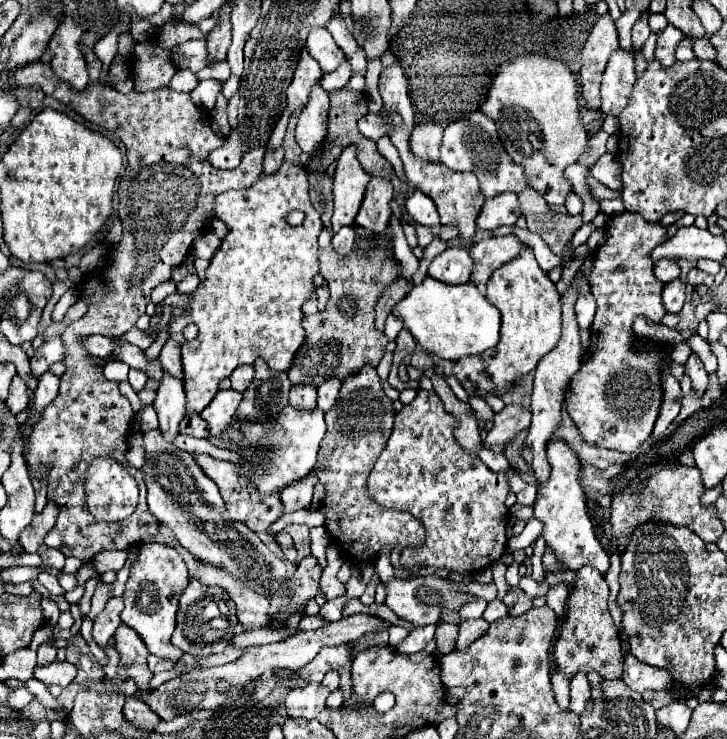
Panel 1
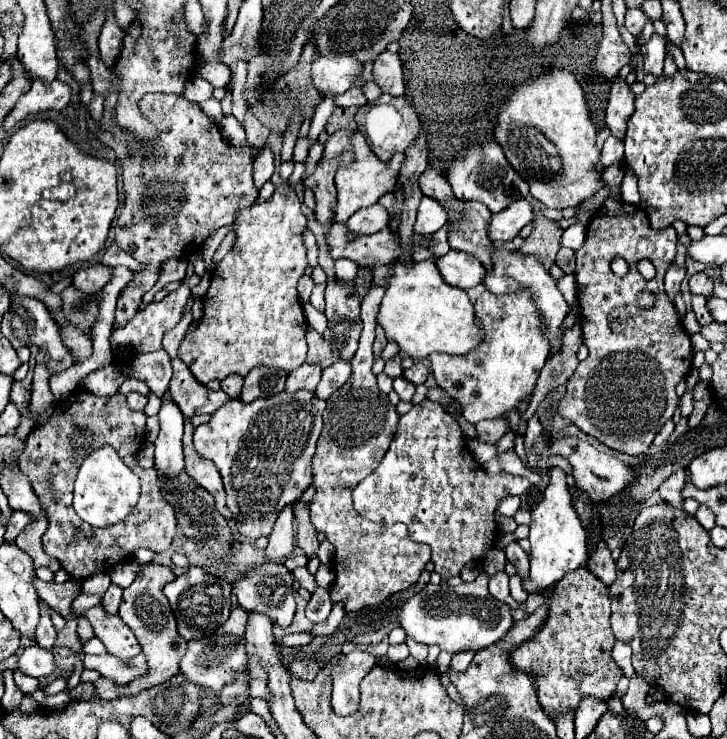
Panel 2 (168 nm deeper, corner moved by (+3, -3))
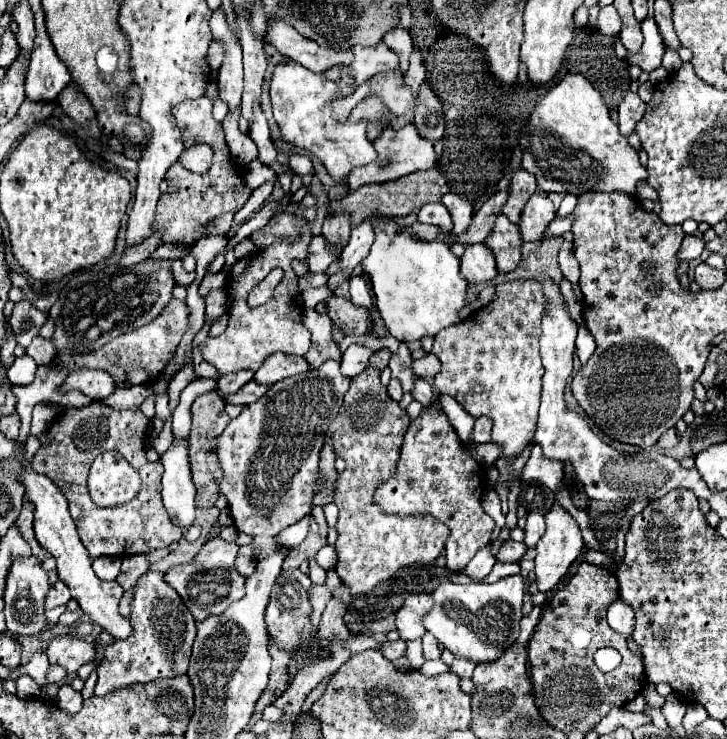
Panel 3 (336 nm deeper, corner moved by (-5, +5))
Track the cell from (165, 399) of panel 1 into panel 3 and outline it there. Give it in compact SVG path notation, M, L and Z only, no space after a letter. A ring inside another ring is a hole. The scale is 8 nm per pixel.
M173 438L169 450L161 456L161 464L165 468L163 482L161 482L163 484L163 504L165 504L171 520L177 526L187 528L195 520L195 484L191 480L191 468L189 468L189 440Z

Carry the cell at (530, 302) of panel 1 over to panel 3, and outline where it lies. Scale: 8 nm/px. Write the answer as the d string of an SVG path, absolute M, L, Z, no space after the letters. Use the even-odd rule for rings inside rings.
M513 280L513 282L501 282L495 286L495 298L481 310L473 312L467 320L457 324L455 328L447 328L447 332L439 332L433 342L433 354L441 360L441 372L435 376L435 390L439 394L449 394L453 396L471 416L489 416L493 420L493 442L503 446L501 456L517 456L529 442L533 442L533 432L537 426L537 410L539 410L539 392L541 392L541 378L543 378L543 364L541 364L541 352L539 352L539 324L541 324L541 314L545 310L545 298L541 298L541 288L535 280Z

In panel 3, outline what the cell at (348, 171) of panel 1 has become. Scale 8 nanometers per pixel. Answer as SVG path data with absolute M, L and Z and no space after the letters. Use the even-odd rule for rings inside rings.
M407 124L405 128L401 130L391 130L391 128L385 128L373 142L379 158L367 166L359 166L359 168L353 168L351 174L347 176L347 186L349 186L349 192L355 192L359 186L365 186L365 184L383 184L383 182L389 182L389 180L397 180L401 176L407 176L411 172L417 172L417 170L427 170L427 168L433 168L435 162L437 162L437 156L433 152L433 144L423 140L419 134L417 134L417 128L413 124ZM385 158L389 158L387 164L379 164L383 162Z

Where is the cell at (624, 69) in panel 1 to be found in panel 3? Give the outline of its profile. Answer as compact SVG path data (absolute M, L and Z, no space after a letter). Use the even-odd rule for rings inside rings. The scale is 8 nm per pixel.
M627 92L623 102L619 104L619 130L625 138L629 138L635 130L635 124L643 118L645 114L645 102L639 98L635 92Z

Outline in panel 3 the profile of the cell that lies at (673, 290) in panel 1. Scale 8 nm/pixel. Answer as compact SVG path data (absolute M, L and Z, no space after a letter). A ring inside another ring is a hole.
M685 236L683 244L681 244L679 252L677 252L677 258L679 258L681 262L697 260L697 258L701 256L703 248L705 248L705 244L703 244L703 240L701 240L701 238L697 238L697 236Z

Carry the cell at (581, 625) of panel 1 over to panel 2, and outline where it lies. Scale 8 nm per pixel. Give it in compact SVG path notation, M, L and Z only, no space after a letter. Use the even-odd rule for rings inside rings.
M579 568L569 572L555 586L549 598L547 620L539 632L511 654L515 668L535 676L539 704L551 720L575 712L583 696L593 696L605 702L613 696L623 670L611 658L615 636L609 618L609 588L605 588L605 584L587 568Z

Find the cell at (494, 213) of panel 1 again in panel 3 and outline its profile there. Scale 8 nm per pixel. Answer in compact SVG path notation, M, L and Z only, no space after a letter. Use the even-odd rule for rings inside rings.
M533 194L529 198L529 202L525 204L523 212L521 212L521 220L519 220L519 234L523 238L523 242L533 242L533 240L541 240L545 226L555 218L555 208L553 202L543 196L543 194Z

